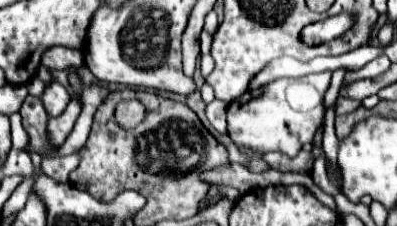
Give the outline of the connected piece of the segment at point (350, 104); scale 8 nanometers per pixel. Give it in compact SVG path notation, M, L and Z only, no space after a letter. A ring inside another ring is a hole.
M340 96L340 98L336 100L336 114L348 114L348 112L352 112L352 110L358 108L359 105L361 105L361 102L358 100Z

